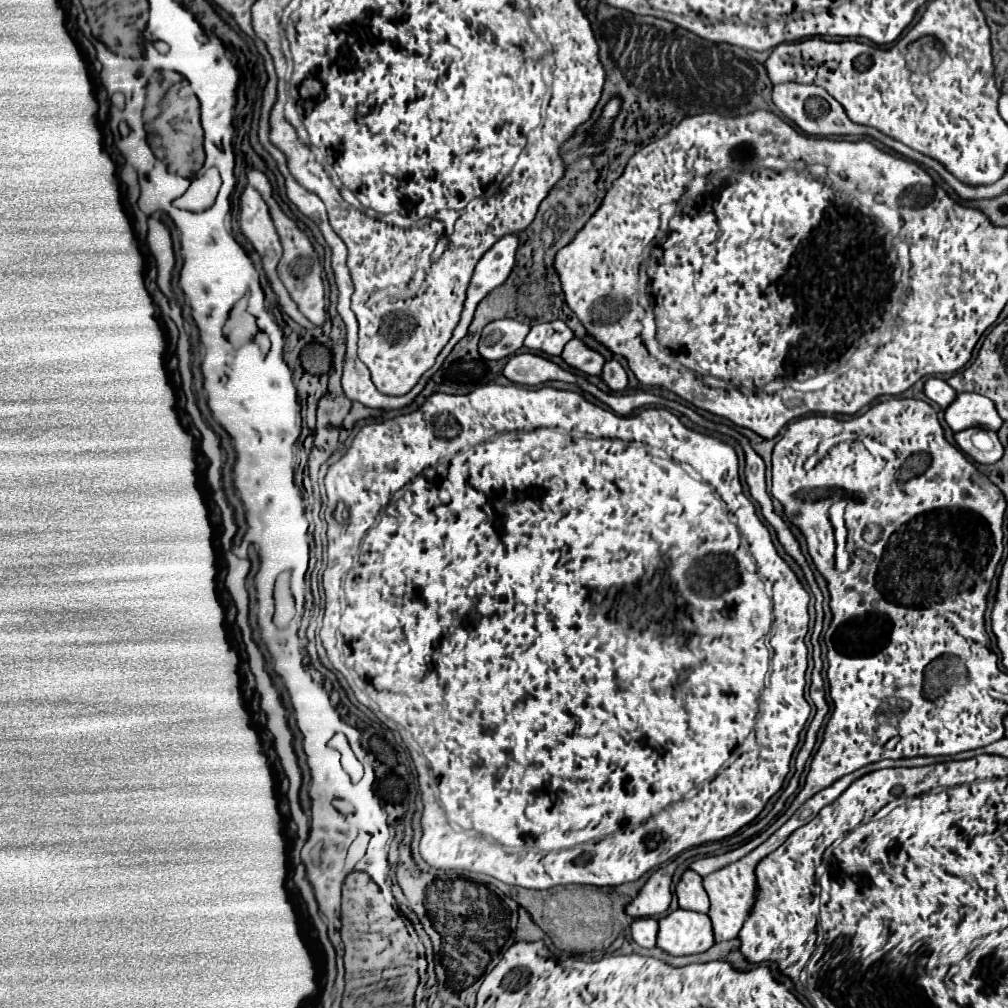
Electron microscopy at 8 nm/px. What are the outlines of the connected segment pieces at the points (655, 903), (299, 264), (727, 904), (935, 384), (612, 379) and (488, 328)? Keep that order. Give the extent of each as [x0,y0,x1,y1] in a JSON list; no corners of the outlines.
[[626,841,719,918],[248,170,326,326],[704,750,980,942],[924,378,956,410],[602,360,628,392],[478,320,528,360]]

